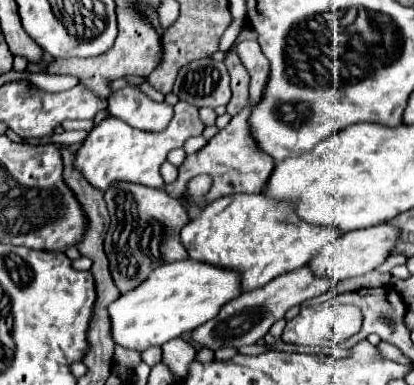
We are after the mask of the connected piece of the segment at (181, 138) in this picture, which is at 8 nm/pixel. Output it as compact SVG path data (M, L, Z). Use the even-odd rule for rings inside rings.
M187 102L175 104L175 116L171 124L161 132L143 132L137 128L131 128L129 124L125 124L115 116L109 116L101 124L97 124L93 132L89 132L83 148L77 150L75 168L81 170L87 176L87 180L101 190L109 188L109 184L117 180L135 182L151 188L163 188L165 182L159 174L159 168L167 160L167 154L175 148L181 148L187 138L201 136L203 128L205 126L199 118L199 108Z

